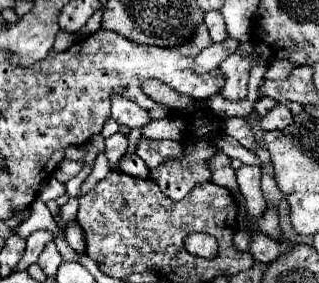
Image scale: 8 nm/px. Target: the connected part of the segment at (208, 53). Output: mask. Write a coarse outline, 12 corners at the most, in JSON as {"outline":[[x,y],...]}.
{"outline":[[227,37],[203,49],[195,59],[197,73],[219,67],[237,51],[239,41]]}

